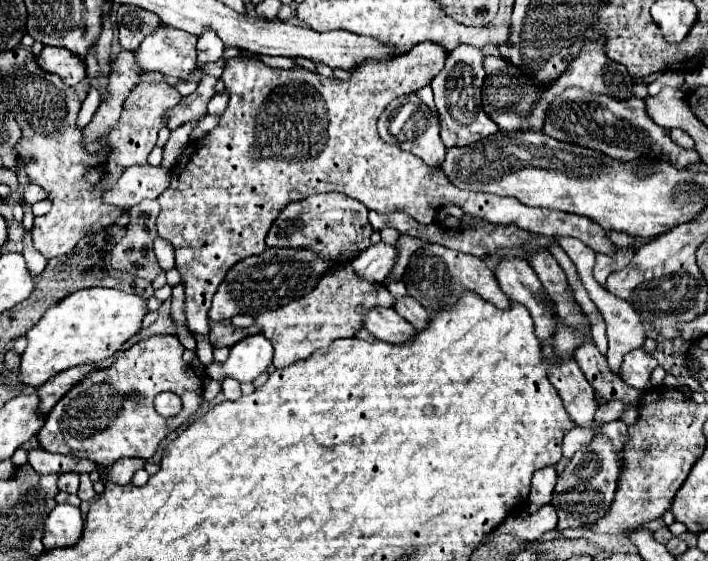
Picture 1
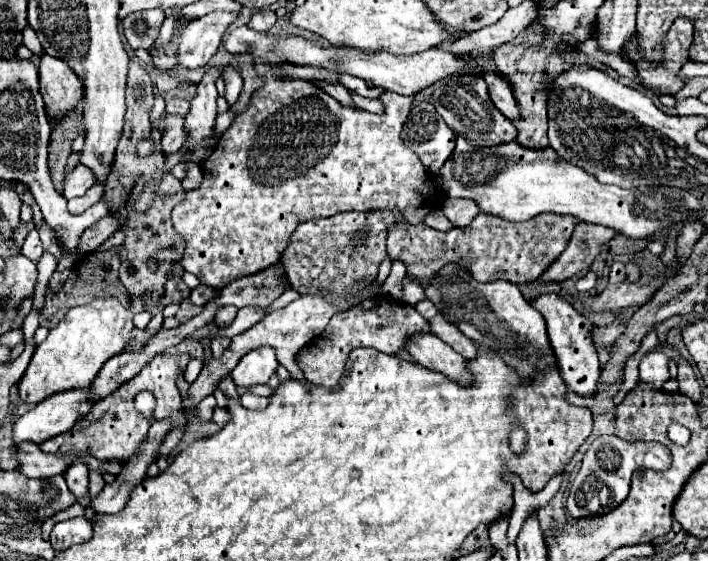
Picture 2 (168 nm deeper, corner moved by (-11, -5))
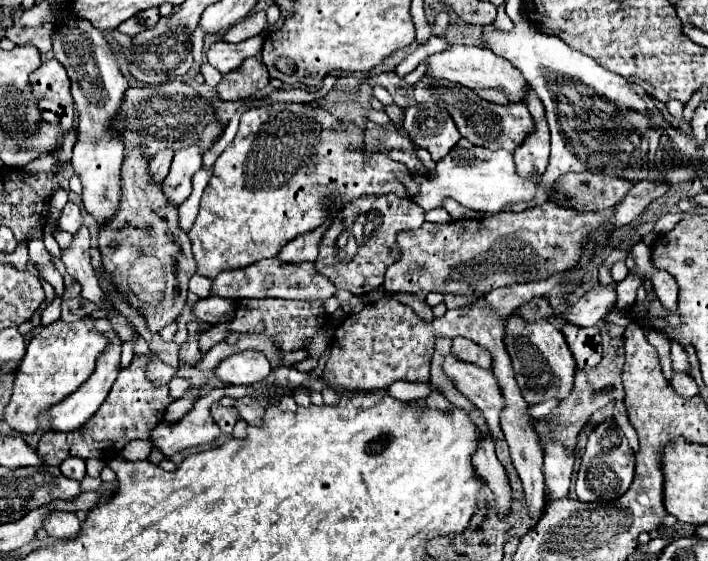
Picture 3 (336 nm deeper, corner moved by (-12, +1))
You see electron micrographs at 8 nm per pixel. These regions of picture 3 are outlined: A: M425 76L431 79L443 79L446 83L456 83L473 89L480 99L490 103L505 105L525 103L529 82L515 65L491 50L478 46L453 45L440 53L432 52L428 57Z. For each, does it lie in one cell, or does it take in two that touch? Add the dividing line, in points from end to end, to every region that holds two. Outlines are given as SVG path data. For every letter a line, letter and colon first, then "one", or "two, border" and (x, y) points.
A: two, border (474, 90), (476, 88), (497, 89), (508, 102)

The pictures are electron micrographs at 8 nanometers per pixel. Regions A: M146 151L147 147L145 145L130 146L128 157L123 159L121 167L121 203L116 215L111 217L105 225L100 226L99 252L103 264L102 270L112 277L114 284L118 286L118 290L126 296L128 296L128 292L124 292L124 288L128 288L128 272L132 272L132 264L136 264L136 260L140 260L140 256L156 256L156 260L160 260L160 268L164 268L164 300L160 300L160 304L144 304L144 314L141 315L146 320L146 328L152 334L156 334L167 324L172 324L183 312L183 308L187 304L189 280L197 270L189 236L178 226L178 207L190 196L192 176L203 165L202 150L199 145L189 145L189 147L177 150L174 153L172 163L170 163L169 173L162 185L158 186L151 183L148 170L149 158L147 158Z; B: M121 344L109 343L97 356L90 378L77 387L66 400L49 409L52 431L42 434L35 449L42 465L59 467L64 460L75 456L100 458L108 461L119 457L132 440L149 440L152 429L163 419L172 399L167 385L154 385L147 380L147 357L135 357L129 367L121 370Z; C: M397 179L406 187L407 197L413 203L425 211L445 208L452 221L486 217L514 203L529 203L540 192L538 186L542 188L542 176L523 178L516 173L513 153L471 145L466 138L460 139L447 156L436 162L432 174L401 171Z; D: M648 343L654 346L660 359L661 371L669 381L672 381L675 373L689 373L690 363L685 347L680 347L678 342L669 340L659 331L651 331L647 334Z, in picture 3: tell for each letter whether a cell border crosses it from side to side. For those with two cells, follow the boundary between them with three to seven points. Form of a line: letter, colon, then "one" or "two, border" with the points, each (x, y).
A: two, border (161, 186), (167, 199), (177, 207)
B: two, border (121, 370), (113, 381), (106, 398), (86, 423), (72, 431), (52, 430)
C: two, border (443, 207), (443, 203), (450, 198), (479, 213), (485, 212), (487, 214)
D: two, border (671, 341), (670, 359), (675, 372)

